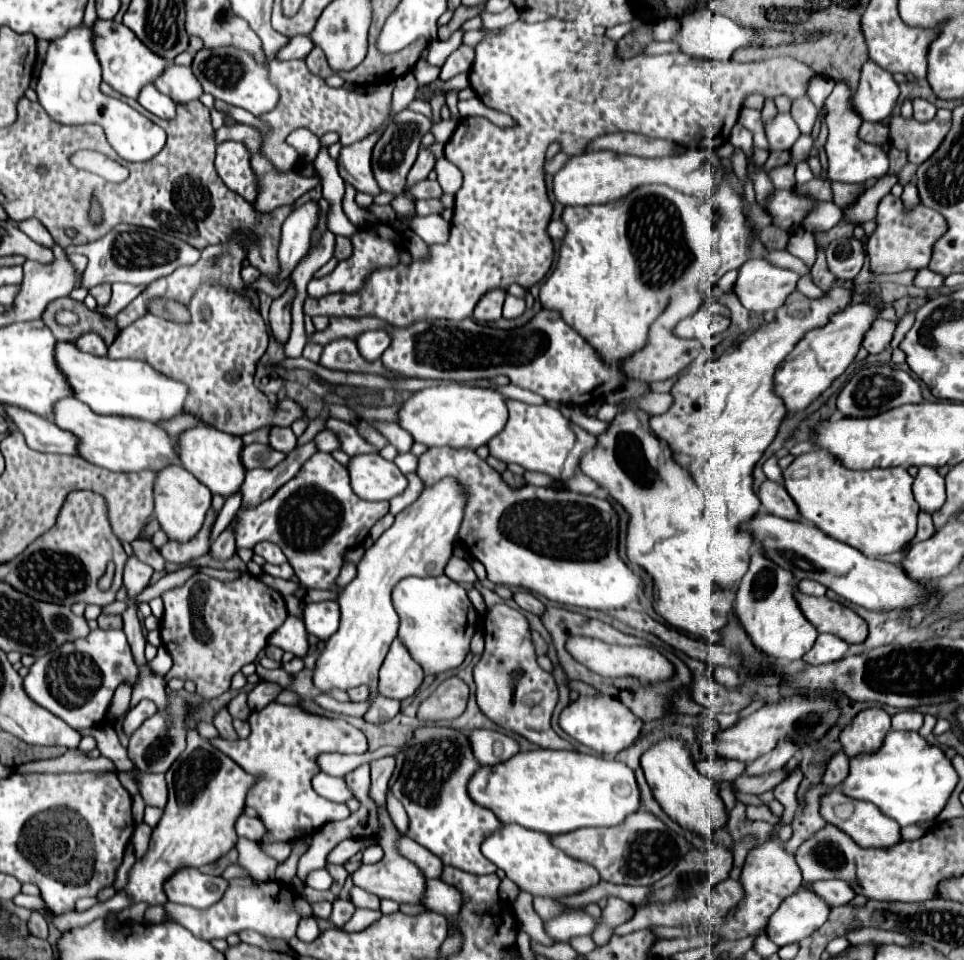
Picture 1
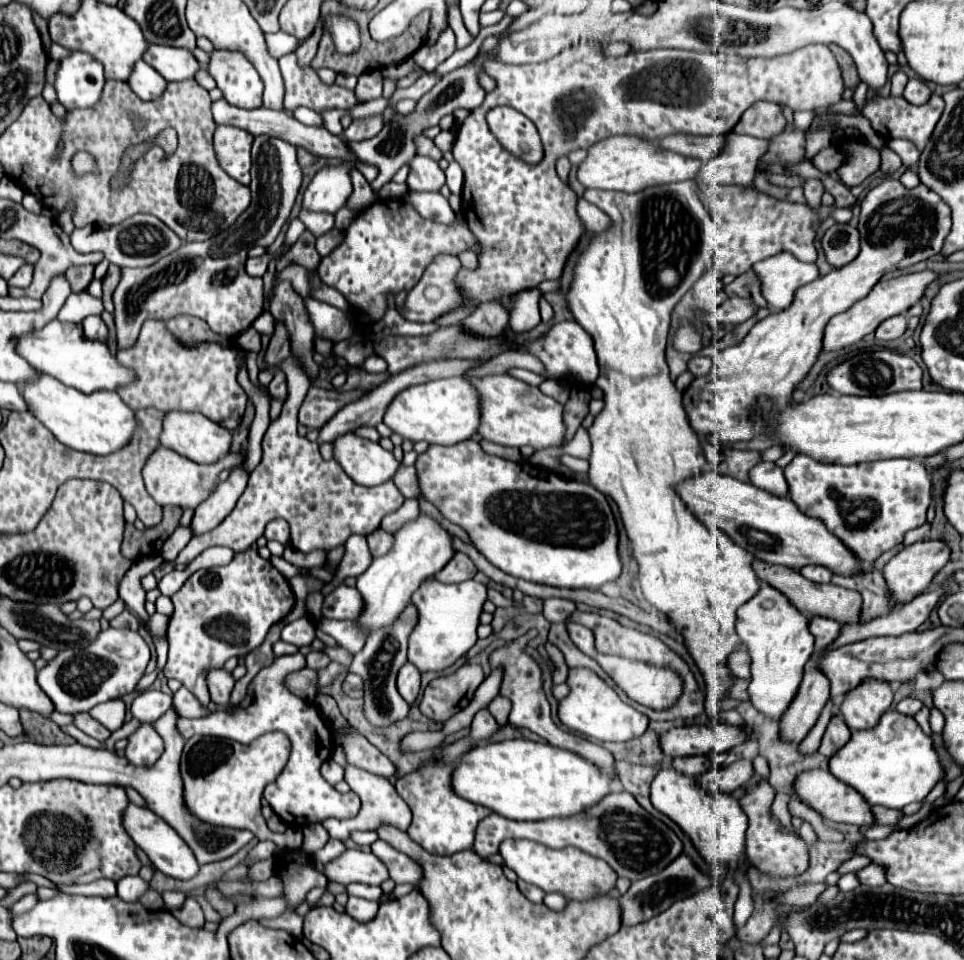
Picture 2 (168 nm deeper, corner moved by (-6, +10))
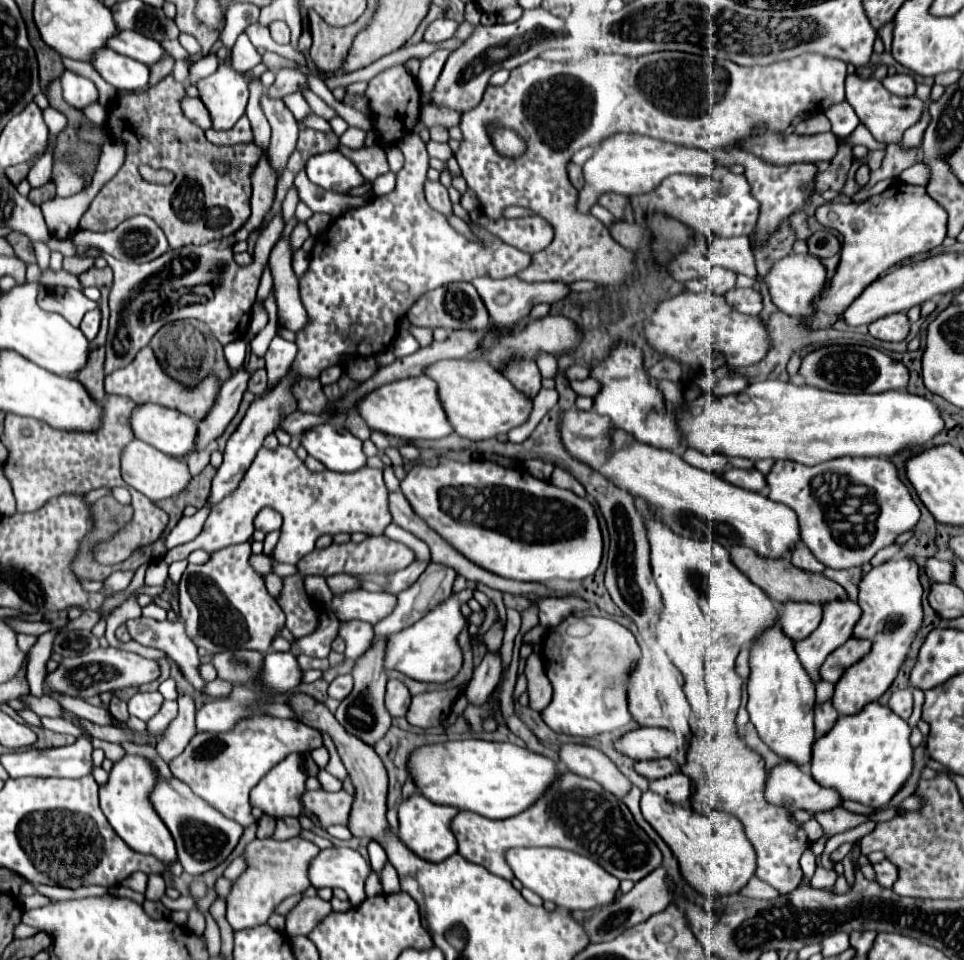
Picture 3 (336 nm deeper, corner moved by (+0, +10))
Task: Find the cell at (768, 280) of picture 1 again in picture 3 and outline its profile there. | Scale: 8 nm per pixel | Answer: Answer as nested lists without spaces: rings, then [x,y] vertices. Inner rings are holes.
[[[788,255],[780,261],[774,263],[774,267],[770,269],[770,273],[764,277],[764,281],[768,283],[770,295],[772,295],[772,303],[784,311],[786,315],[792,317],[808,317],[814,313],[814,301],[818,299],[818,295],[822,293],[824,285],[826,285],[826,267],[822,265],[822,261],[818,257],[812,255]]]

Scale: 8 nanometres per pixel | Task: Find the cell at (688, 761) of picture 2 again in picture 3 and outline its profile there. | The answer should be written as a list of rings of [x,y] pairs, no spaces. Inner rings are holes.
[[[652,759],[652,761],[636,761],[634,771],[646,779],[660,779],[670,773],[676,773],[678,767],[670,759]]]

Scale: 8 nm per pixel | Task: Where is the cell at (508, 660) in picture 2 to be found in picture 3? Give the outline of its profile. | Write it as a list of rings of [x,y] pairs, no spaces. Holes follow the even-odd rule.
[[[562,745],[560,761],[566,765],[568,771],[580,777],[594,779],[618,799],[624,799],[632,789],[632,783],[618,771],[618,767],[606,755],[588,745]]]

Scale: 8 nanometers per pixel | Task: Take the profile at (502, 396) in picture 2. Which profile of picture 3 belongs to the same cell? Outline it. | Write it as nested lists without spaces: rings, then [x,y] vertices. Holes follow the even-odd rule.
[[[462,359],[462,361],[436,361],[434,365],[430,365],[430,369],[426,369],[426,375],[430,379],[436,381],[438,385],[438,393],[440,393],[440,401],[442,401],[442,409],[446,409],[446,417],[452,425],[452,429],[472,441],[478,439],[492,439],[498,435],[506,435],[510,429],[522,425],[528,421],[530,411],[532,411],[532,401],[526,399],[522,393],[518,393],[514,389],[514,385],[498,371],[490,369],[490,365],[482,359]]]

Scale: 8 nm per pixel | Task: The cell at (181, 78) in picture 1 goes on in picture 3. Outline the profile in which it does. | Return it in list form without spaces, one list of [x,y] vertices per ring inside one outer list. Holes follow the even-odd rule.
[[[118,31],[118,37],[110,37],[110,49],[120,55],[132,57],[144,65],[152,65],[166,55],[158,41],[142,37],[134,31]]]

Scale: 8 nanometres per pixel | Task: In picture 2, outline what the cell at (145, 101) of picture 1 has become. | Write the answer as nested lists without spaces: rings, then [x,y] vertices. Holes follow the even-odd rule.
[[[138,61],[134,65],[134,71],[128,79],[132,91],[144,99],[144,101],[154,101],[156,97],[162,97],[166,91],[166,81],[164,77],[160,77],[160,73],[156,73],[146,61]]]

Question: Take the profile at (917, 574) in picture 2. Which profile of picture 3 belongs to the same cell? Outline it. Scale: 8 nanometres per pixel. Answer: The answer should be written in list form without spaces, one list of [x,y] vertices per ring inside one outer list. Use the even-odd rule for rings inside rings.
[[[896,557],[880,567],[872,567],[858,583],[858,605],[862,607],[862,617],[858,619],[852,637],[868,639],[872,649],[866,657],[862,657],[862,661],[858,661],[858,665],[846,669],[836,683],[834,707],[840,715],[854,715],[866,703],[880,699],[896,679],[898,669],[904,663],[924,621],[918,565],[910,557]]]

